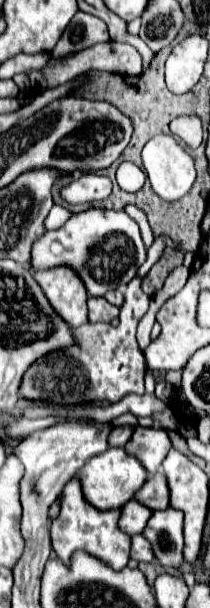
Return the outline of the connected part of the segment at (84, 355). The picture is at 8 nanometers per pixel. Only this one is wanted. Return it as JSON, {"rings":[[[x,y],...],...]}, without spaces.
{"rings":[[[142,279],[130,281],[124,305],[120,311],[120,325],[110,327],[110,323],[86,323],[74,329],[74,347],[56,349],[56,353],[46,353],[30,365],[22,377],[20,397],[34,403],[46,403],[56,407],[76,407],[90,403],[116,403],[128,393],[144,395],[144,375],[146,361],[144,353],[136,343],[136,325],[144,317],[150,297],[140,289]]]}

